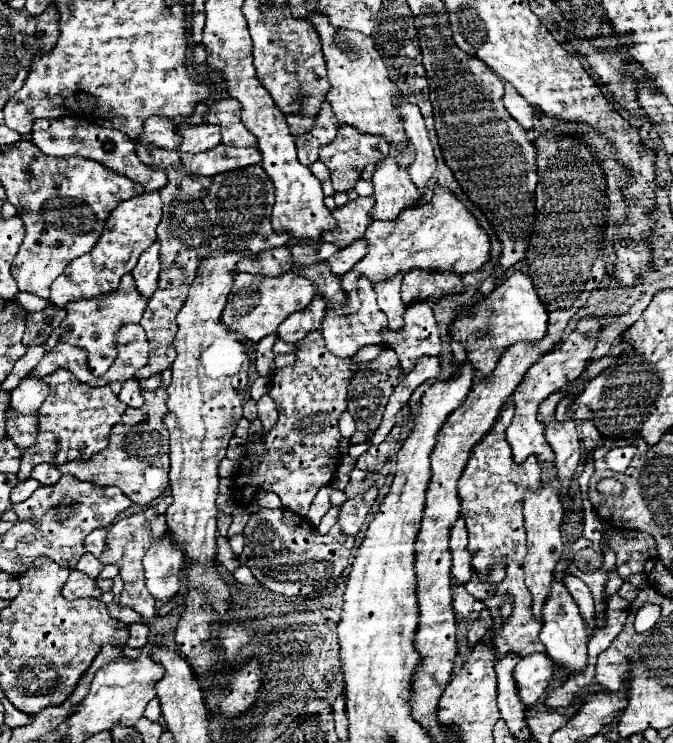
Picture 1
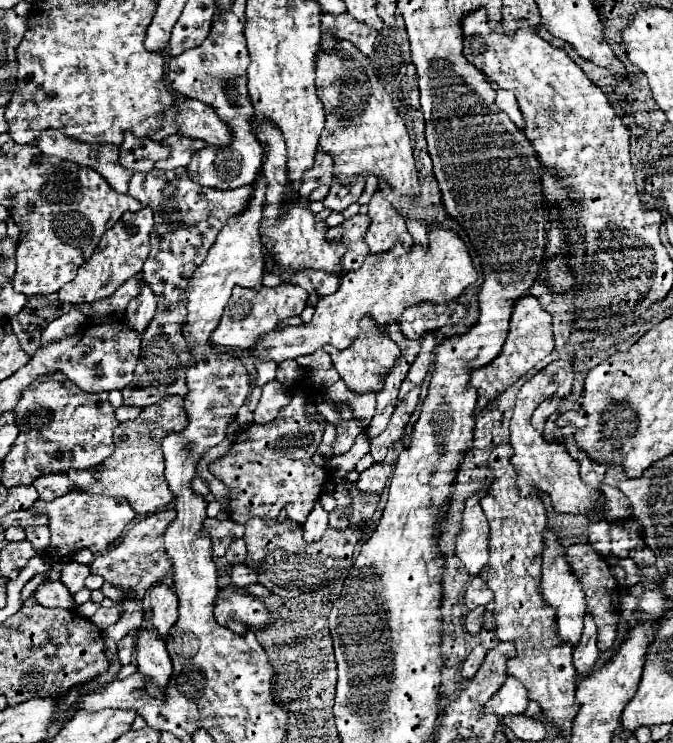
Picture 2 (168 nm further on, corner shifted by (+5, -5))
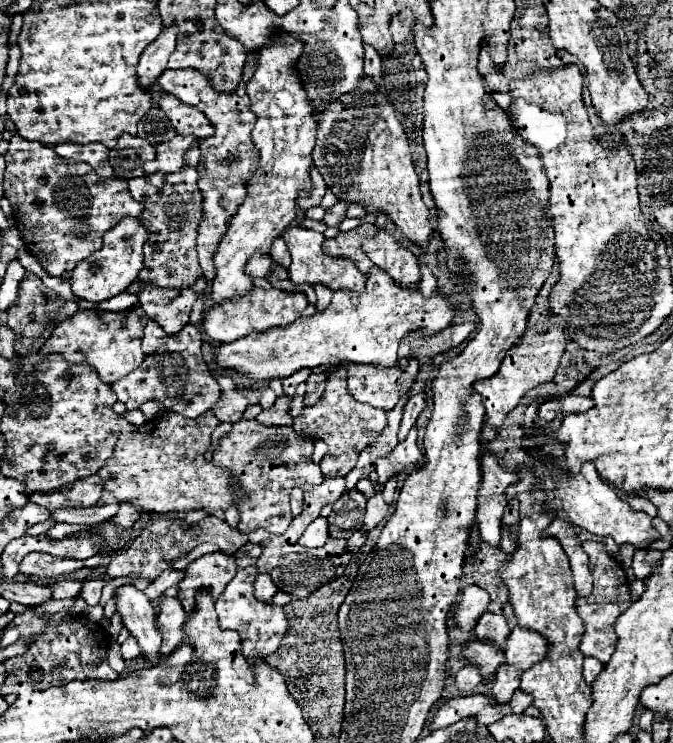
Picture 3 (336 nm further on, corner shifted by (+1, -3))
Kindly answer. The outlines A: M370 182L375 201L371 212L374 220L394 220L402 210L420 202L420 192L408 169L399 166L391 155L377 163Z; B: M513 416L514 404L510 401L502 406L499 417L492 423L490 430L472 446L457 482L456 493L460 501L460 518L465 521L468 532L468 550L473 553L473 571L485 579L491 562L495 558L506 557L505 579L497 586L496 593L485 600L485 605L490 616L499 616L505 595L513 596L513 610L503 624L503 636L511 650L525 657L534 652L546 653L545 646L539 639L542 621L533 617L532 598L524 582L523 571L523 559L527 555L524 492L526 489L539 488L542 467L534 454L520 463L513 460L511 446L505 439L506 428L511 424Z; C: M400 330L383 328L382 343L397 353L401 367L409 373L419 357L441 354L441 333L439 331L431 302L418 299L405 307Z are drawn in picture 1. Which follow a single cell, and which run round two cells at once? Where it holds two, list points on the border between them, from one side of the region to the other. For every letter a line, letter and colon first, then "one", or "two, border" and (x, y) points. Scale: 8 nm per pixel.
A: one
B: one
C: one

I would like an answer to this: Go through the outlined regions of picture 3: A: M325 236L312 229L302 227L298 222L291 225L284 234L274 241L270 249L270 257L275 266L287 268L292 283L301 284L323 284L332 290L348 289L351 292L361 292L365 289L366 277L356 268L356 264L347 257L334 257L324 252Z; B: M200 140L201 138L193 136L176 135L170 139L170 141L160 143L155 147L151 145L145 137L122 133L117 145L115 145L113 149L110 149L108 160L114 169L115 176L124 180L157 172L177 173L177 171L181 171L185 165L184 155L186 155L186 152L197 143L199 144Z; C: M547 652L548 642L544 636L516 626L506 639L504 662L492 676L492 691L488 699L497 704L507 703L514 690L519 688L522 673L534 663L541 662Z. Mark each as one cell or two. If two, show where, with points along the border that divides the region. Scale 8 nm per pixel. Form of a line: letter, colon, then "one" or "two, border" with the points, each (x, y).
A: two, border (282, 236), (281, 238), (290, 256), (290, 263), (287, 267)
B: two, border (155, 147), (155, 157), (148, 159), (143, 164), (143, 171), (145, 173)
C: one

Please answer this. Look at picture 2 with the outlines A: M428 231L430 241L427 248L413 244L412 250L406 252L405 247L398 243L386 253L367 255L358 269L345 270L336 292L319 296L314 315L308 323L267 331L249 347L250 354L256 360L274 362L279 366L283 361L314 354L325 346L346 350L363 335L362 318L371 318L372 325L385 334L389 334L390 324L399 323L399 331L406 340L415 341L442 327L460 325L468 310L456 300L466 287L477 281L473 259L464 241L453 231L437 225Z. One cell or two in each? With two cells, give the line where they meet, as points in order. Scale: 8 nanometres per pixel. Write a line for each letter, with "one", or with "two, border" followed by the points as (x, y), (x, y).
A: two, border (456, 302), (435, 305), (426, 301), (409, 306), (401, 314), (399, 322)

